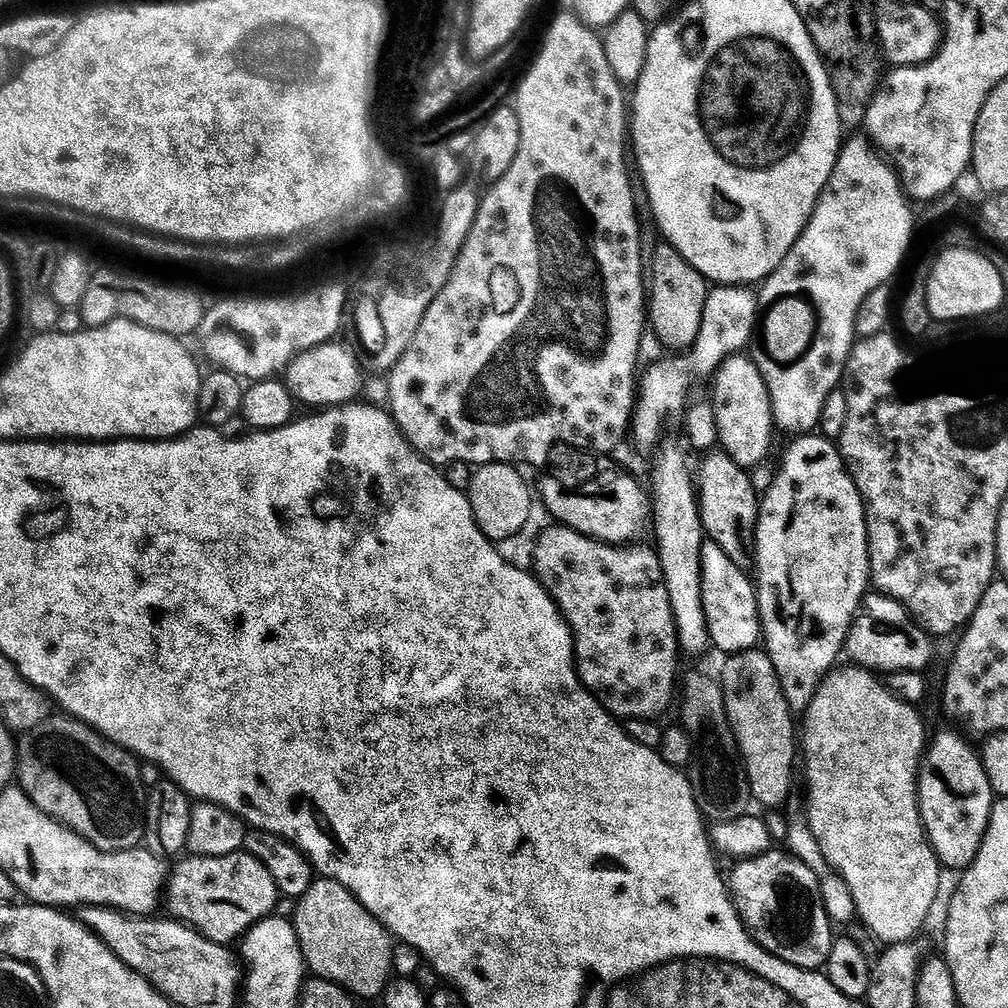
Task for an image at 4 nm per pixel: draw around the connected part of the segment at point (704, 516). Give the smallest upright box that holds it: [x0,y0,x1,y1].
[694,448,758,561]

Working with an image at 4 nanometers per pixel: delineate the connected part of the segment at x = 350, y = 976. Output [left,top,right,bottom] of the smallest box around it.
[290,878,390,1000]

